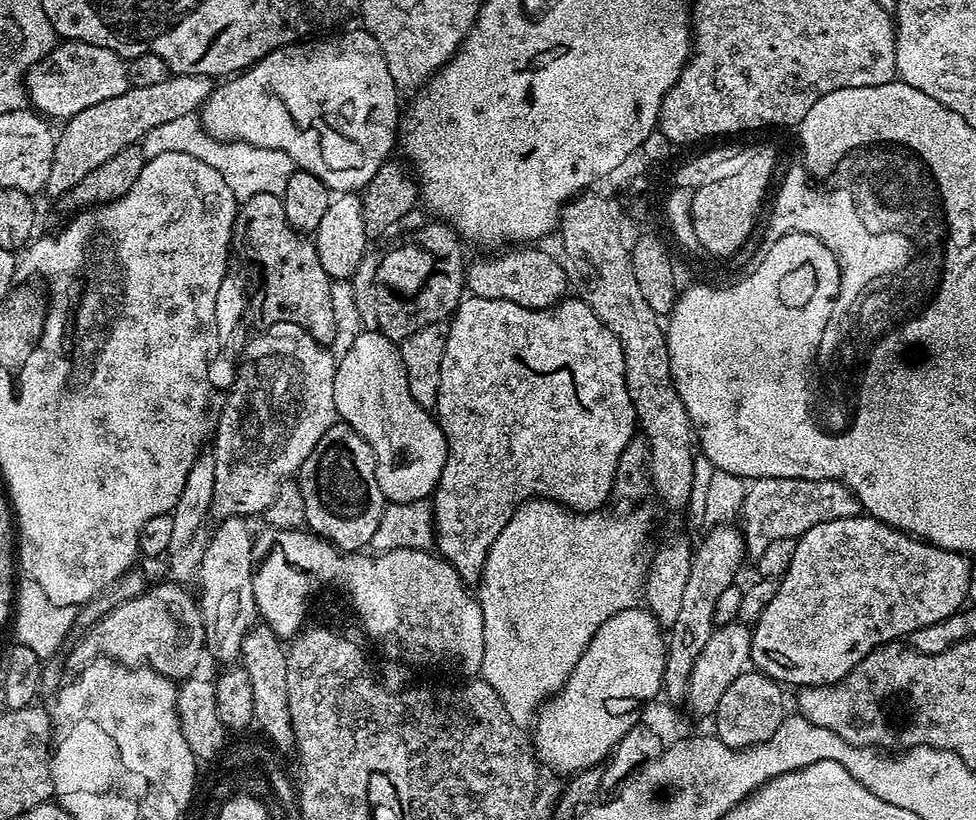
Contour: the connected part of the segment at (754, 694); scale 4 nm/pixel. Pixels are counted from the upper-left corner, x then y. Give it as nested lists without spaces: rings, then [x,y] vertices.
[[[749,670],[734,678],[734,682],[726,686],[726,694],[718,698],[718,706],[714,710],[716,739],[726,746],[741,750],[768,743],[775,737],[778,726],[786,718],[784,692],[785,689],[781,685],[765,676],[763,672]]]

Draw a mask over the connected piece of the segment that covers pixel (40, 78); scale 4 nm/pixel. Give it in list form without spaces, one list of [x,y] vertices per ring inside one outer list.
[[[65,40],[57,43],[52,51],[39,60],[24,75],[24,87],[27,99],[40,112],[53,116],[59,122],[65,122],[79,111],[115,98],[130,87],[127,73],[118,74],[122,58],[117,52],[111,52],[100,46]]]

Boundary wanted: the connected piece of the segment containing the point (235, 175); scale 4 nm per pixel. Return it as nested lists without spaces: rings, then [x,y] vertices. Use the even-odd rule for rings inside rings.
[[[195,115],[175,118],[174,121],[150,129],[143,137],[142,143],[143,151],[149,157],[163,152],[177,152],[207,161],[211,168],[216,168],[224,175],[228,184],[236,184],[236,188],[240,188],[240,184],[244,184],[248,176],[260,176],[260,168],[272,168],[272,164],[264,164],[264,160],[260,160],[260,156],[268,156],[268,149],[239,142],[217,142],[208,135],[208,131]]]

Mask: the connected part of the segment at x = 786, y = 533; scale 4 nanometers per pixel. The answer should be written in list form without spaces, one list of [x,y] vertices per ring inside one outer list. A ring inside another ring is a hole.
[[[762,478],[753,480],[747,485],[744,504],[739,515],[744,516],[742,531],[746,537],[746,552],[749,557],[759,557],[770,542],[778,542],[778,538],[799,538],[810,526],[818,526],[822,522],[841,520],[842,514],[834,506],[818,504],[818,488],[814,488],[814,480],[806,478]]]

